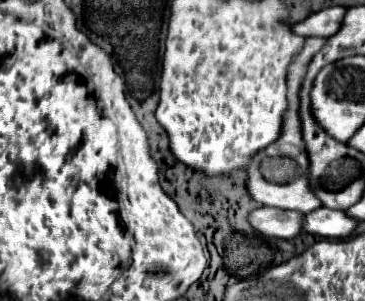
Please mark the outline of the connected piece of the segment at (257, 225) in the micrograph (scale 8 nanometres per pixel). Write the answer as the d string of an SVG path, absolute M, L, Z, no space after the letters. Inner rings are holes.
M261 207L249 215L253 229L267 237L293 239L303 231L305 215L299 211L285 211L275 207Z

